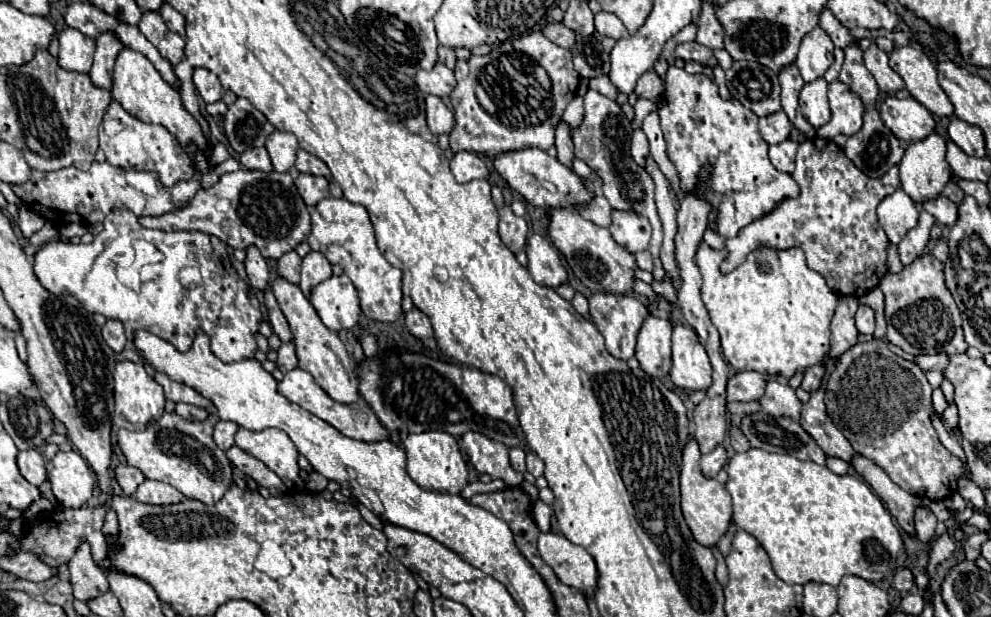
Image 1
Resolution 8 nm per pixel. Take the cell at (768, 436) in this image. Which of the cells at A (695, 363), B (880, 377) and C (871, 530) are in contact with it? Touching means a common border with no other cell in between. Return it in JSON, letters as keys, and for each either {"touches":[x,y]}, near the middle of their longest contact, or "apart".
{"A":"apart","B":"apart","C":{"touches":[788,455]}}

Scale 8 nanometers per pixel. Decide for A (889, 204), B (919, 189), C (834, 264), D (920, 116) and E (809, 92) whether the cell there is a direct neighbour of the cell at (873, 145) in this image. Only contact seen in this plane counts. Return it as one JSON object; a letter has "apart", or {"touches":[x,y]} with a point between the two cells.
{"A":"apart","B":{"touches":[902,157]},"C":{"touches":[862,171]},"D":{"touches":[886,126]},"E":"apart"}

